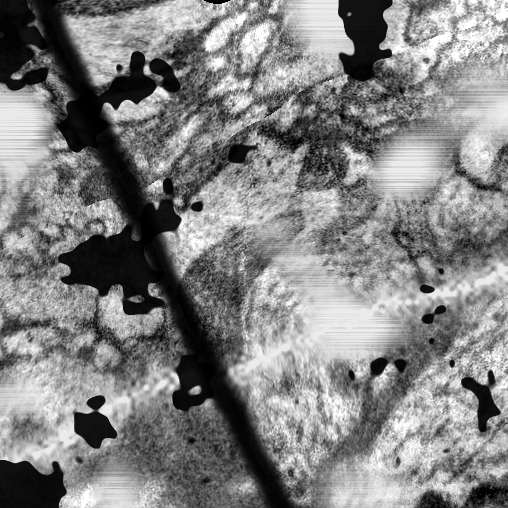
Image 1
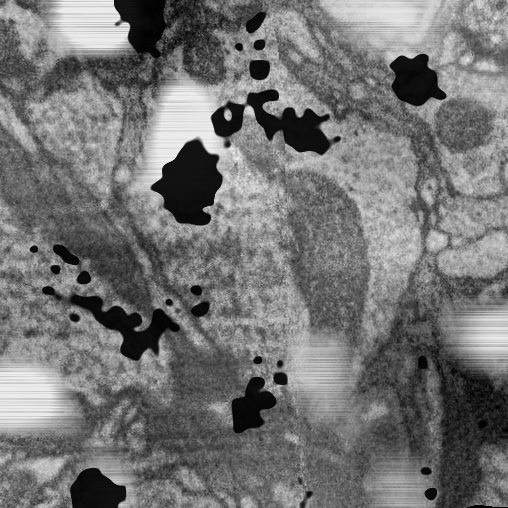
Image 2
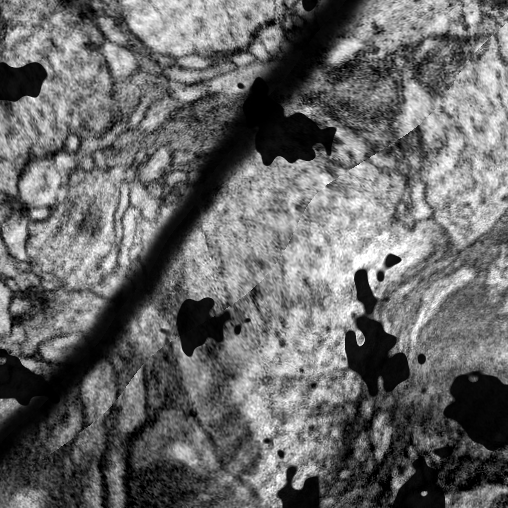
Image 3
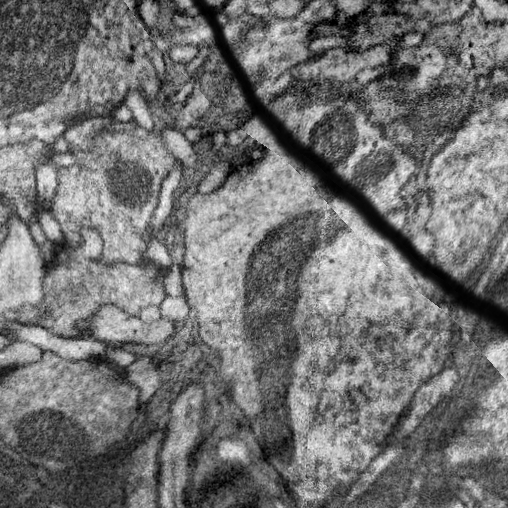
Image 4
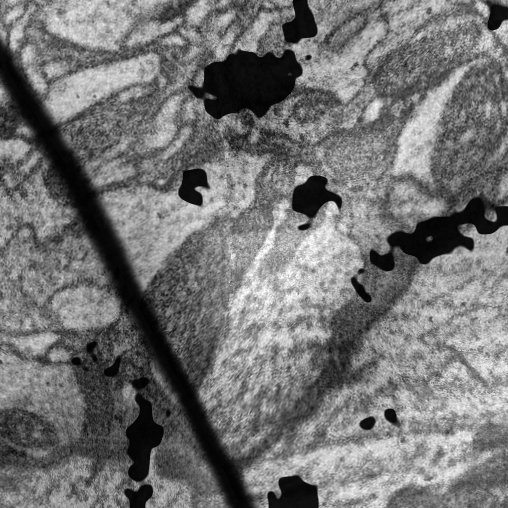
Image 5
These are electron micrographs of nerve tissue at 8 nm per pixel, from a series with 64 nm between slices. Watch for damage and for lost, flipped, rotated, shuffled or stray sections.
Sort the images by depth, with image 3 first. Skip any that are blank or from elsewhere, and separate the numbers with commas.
3, 4, 2, 1, 5

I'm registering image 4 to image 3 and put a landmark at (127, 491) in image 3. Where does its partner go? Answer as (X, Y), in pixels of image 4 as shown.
(180, 498)

